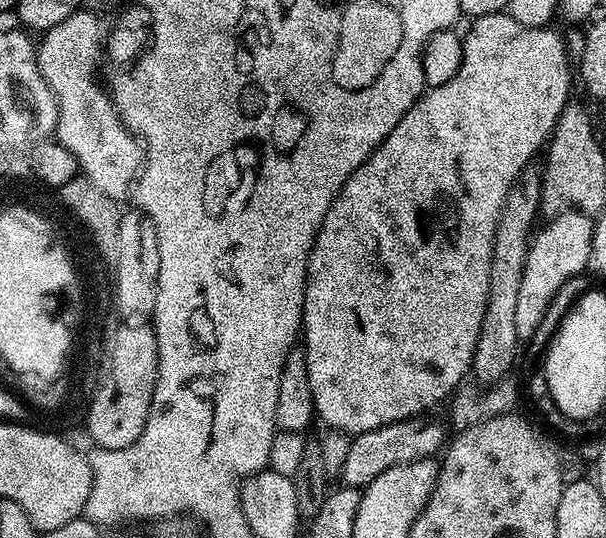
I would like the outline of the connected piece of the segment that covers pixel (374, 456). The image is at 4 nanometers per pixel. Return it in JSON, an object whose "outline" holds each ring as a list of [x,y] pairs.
{"outline":[[[428,416],[408,418],[404,422],[386,424],[382,428],[362,432],[352,438],[350,452],[338,475],[339,481],[343,485],[357,488],[369,486],[379,474],[390,468],[407,462],[421,462],[423,458],[439,455],[445,442],[443,424],[431,422]]]}

